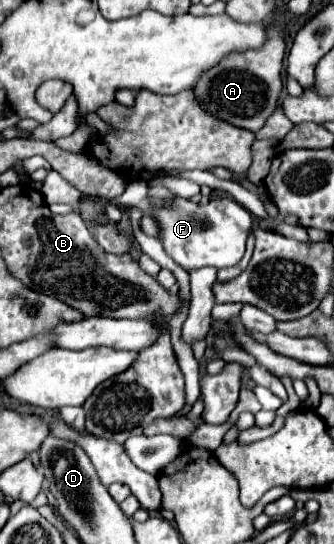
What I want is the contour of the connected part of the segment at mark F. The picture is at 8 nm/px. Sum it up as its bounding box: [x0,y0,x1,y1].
[149,187,253,269]

